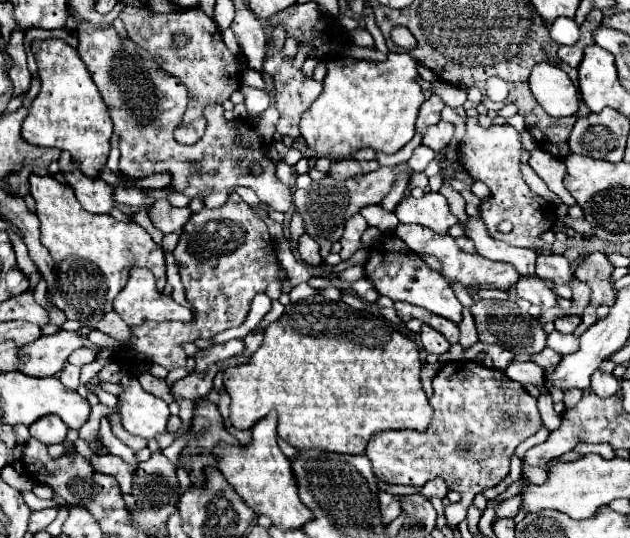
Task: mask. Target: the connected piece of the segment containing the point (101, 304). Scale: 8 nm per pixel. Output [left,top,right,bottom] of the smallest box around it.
[30,175,166,323]

